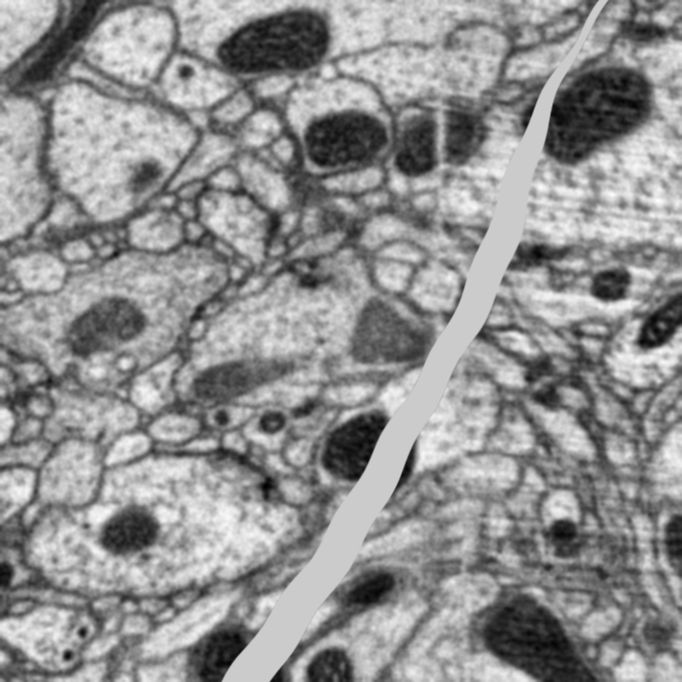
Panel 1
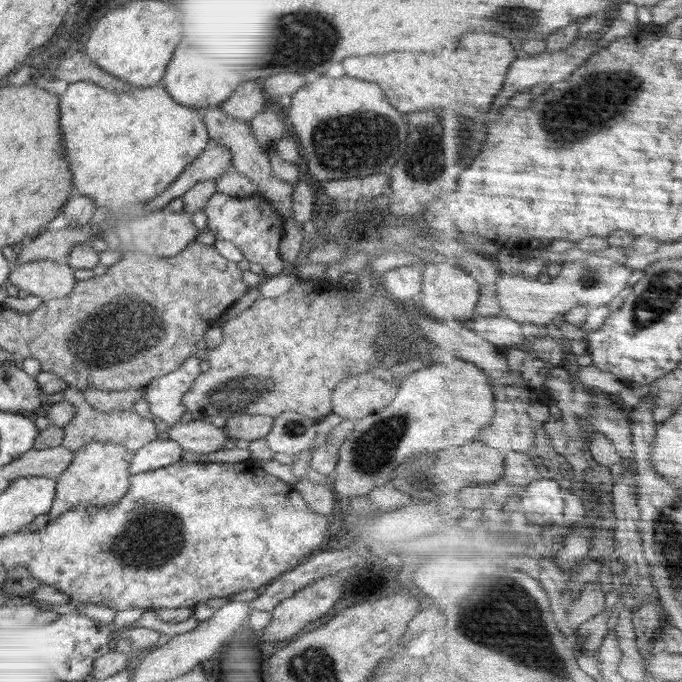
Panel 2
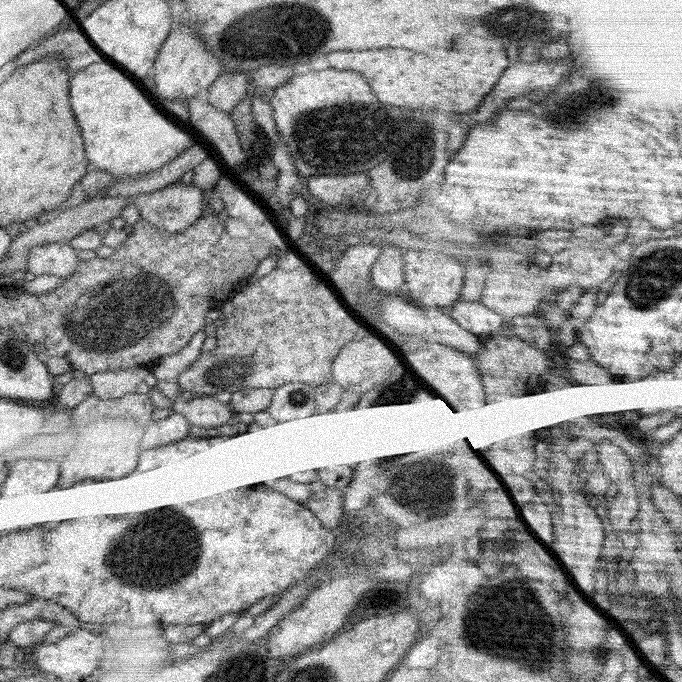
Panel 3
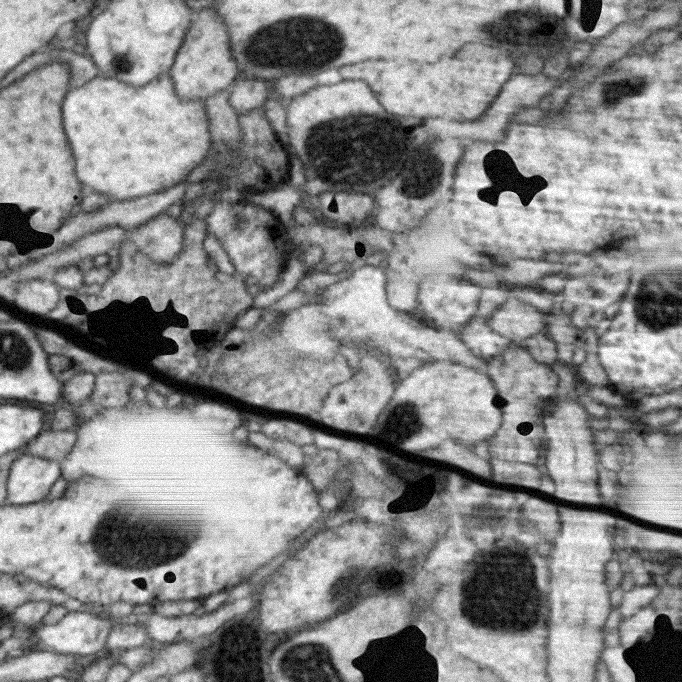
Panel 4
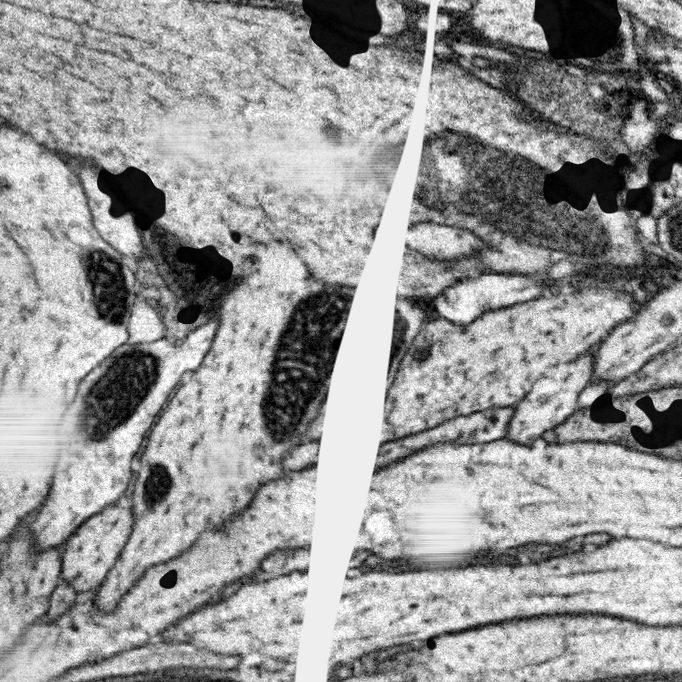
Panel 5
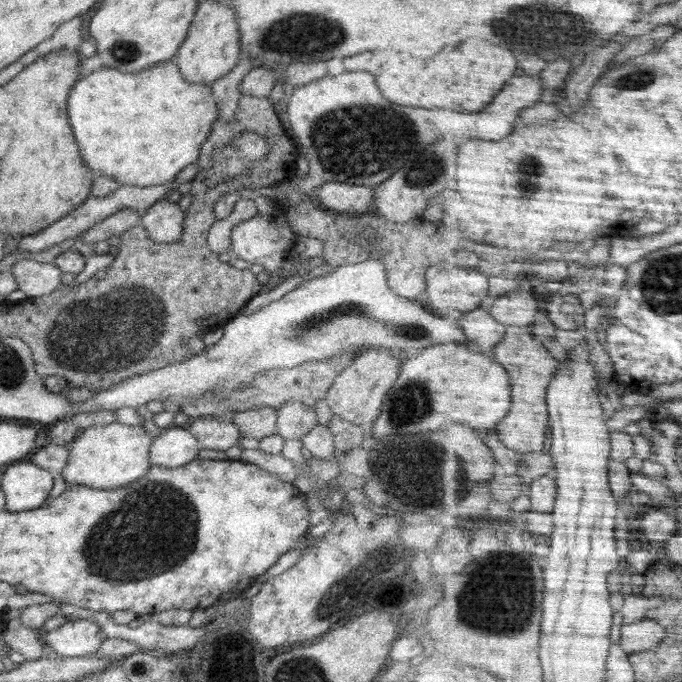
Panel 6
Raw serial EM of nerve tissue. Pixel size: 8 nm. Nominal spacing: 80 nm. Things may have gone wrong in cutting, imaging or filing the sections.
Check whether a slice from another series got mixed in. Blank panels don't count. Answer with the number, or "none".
5

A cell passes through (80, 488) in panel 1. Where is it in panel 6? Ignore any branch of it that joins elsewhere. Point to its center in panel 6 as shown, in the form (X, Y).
(107, 457)

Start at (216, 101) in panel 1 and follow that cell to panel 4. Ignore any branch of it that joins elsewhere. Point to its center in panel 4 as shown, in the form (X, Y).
(205, 64)

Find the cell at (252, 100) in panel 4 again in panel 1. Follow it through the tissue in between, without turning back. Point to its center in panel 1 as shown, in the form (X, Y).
(242, 104)

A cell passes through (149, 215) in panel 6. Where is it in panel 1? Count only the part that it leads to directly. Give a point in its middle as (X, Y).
(160, 231)

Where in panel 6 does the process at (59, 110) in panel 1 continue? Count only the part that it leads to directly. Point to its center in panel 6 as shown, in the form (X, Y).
(143, 128)

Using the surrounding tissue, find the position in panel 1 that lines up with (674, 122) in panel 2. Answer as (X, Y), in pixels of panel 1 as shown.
(681, 126)

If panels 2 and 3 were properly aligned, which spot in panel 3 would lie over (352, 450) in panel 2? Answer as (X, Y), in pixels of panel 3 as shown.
(361, 467)

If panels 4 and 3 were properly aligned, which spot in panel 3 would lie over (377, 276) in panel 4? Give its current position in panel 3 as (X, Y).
(364, 257)

